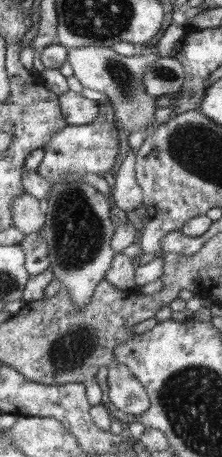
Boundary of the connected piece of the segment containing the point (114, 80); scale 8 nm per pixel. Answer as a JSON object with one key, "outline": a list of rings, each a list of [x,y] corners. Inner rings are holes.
{"outline":[[[104,46],[67,48],[67,53],[68,63],[74,71],[73,75],[80,80],[82,86],[107,95],[108,101],[114,106],[114,119],[119,122],[119,128],[128,129],[131,133],[133,130],[146,127],[147,137],[154,134],[154,130],[162,124],[152,123],[160,97],[150,95],[146,91],[142,76],[146,73],[146,66],[150,66],[158,59],[157,54],[126,57],[118,54],[113,48]]]}

